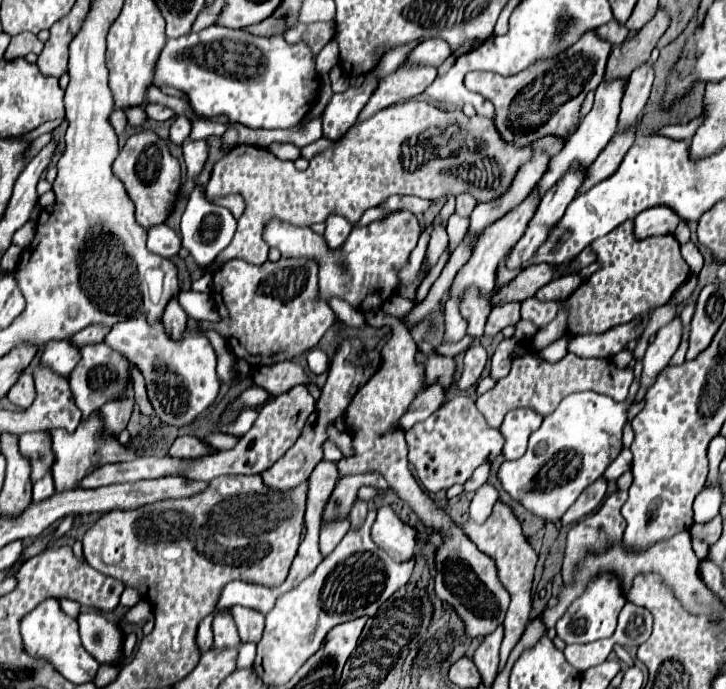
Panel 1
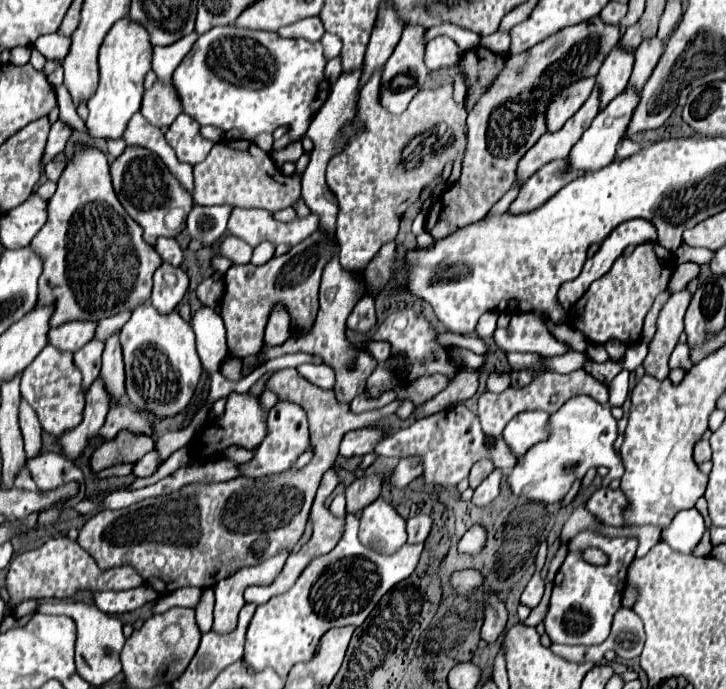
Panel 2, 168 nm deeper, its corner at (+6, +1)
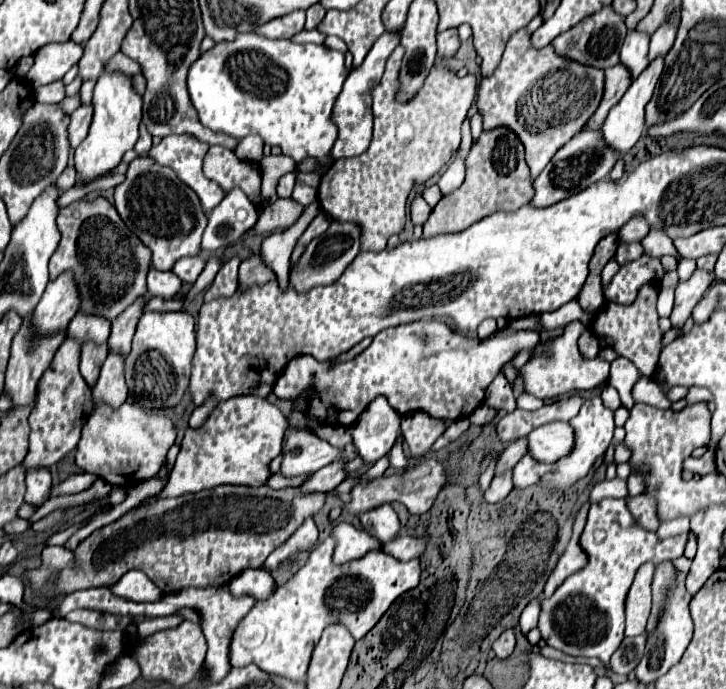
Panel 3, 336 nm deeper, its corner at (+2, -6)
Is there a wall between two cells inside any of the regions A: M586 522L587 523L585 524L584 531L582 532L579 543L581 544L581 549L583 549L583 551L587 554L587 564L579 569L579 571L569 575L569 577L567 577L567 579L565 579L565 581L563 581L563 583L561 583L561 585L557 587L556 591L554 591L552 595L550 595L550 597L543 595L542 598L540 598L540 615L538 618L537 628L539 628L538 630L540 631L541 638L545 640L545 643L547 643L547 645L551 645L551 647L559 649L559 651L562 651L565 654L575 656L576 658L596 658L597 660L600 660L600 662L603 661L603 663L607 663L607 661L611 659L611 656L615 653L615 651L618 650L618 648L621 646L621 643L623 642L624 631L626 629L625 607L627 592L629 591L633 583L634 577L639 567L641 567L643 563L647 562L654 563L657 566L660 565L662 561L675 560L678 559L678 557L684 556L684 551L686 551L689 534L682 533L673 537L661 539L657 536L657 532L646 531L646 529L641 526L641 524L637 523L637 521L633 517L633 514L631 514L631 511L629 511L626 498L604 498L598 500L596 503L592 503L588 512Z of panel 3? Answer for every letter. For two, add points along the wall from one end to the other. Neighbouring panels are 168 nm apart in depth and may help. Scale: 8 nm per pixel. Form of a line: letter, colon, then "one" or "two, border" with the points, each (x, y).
A: one

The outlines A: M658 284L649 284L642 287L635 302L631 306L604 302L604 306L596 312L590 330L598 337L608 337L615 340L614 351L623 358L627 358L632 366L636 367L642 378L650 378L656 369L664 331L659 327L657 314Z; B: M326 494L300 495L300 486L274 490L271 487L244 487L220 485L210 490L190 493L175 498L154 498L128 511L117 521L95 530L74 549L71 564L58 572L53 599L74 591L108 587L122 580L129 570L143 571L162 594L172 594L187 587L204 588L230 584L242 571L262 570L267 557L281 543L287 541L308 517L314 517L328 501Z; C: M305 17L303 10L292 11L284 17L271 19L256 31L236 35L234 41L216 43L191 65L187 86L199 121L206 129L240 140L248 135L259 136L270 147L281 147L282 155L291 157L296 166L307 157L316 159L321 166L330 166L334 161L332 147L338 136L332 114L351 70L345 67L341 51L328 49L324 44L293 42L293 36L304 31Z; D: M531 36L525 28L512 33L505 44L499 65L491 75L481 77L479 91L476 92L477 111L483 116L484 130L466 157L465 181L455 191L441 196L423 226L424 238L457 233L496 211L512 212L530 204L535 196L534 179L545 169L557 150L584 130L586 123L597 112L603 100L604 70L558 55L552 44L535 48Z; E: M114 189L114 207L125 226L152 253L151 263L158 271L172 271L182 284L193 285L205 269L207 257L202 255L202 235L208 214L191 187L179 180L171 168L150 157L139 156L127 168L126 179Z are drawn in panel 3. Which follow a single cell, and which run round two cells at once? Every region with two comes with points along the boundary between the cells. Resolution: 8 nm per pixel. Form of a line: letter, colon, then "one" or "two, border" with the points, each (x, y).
A: one
B: one
C: two, border (256, 31), (258, 34), (263, 34), (269, 38), (291, 40)
D: two, border (484, 130), (503, 126), (518, 139), (524, 149), (524, 160), (533, 180)
E: two, border (201, 255), (183, 256), (173, 265), (173, 269)

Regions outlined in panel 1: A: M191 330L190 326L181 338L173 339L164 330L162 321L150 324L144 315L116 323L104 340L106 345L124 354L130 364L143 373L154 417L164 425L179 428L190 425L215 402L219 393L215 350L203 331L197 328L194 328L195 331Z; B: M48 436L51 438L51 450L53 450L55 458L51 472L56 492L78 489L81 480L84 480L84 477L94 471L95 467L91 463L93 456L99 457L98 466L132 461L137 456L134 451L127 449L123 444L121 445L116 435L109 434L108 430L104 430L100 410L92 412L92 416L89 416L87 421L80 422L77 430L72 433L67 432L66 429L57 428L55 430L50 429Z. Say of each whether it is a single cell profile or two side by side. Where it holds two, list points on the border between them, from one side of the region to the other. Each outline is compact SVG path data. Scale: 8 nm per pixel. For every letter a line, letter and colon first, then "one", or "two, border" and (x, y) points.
A: one
B: one

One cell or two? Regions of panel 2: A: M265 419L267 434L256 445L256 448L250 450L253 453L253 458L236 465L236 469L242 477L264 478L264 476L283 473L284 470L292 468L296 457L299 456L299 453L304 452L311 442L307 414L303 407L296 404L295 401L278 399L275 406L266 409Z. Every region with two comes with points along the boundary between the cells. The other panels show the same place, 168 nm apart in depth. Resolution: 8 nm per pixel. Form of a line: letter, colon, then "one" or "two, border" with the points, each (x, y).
A: one

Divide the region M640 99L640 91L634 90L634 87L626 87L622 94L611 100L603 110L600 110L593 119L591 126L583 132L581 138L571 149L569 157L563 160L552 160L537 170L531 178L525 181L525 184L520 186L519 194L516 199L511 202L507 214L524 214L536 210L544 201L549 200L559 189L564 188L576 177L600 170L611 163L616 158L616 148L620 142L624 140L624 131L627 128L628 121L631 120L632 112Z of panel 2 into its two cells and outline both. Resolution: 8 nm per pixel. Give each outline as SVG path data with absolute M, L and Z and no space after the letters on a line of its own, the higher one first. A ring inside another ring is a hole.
M626 87L622 94L611 100L610 104L603 110L600 110L593 119L591 126L583 132L579 141L573 145L569 157L566 158L568 169L591 173L611 163L616 158L616 148L624 140L624 131L627 128L628 121L631 120L632 112L635 110L639 99L640 91L634 90L634 87Z
M566 159L548 162L520 186L519 194L509 205L507 214L518 215L536 210L564 185L581 175L584 171L568 169Z

